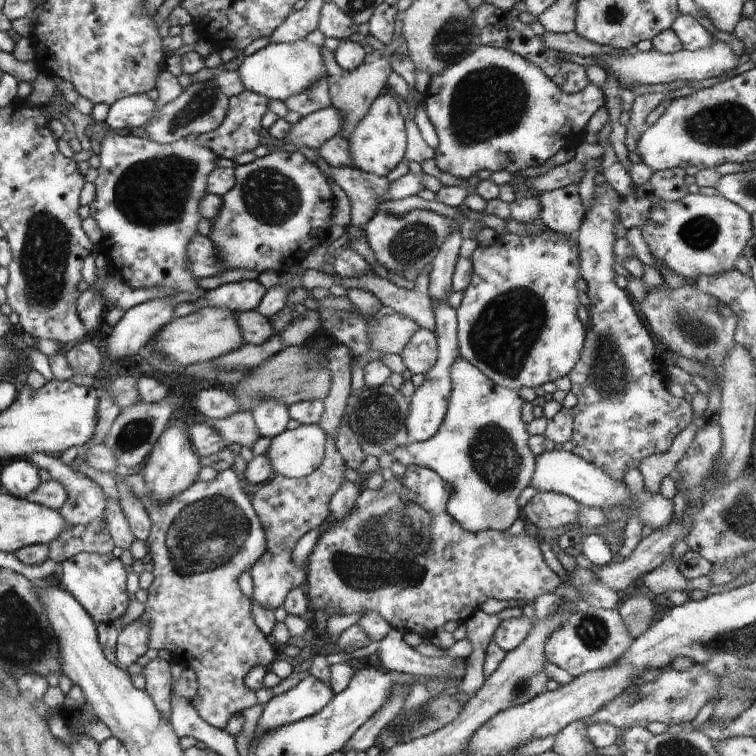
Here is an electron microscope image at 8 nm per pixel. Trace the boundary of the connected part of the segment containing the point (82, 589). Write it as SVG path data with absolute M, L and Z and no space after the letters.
M81 552L71 556L62 563L62 584L76 600L80 601L92 616L96 626L112 623L116 618L124 616L129 596L126 592L126 570L119 558L112 553Z

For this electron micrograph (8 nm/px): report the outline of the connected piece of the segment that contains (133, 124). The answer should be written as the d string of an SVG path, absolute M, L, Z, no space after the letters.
M145 94L132 95L111 104L104 122L114 130L134 130L151 118L155 102Z

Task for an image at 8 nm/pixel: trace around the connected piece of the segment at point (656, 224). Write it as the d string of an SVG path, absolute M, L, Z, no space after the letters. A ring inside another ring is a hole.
M686 193L677 201L658 200L649 212L647 222L641 228L642 236L654 258L668 268L684 276L688 282L696 282L701 276L719 275L735 268L736 259L742 255L746 243L753 237L751 214L724 197Z

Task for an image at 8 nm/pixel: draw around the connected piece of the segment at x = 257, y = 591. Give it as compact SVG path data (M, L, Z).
M327 435L325 444L325 455L322 464L305 477L285 477L276 475L274 478L266 481L260 489L251 497L252 506L262 523L265 530L266 550L263 555L251 566L250 572L253 578L253 596L252 601L257 608L272 609L278 608L288 593L293 588L304 586L307 577L306 563L295 563L292 558L292 551L296 546L297 540L304 536L308 531L326 524L332 518L331 510L329 509L329 502L332 495L348 480L346 479L347 464L344 462L342 456L338 452L335 445L335 436Z

